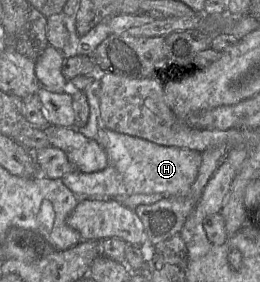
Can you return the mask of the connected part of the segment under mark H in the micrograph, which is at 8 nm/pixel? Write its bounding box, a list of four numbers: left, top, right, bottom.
[61,79,202,199]

